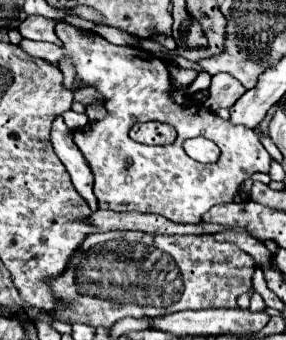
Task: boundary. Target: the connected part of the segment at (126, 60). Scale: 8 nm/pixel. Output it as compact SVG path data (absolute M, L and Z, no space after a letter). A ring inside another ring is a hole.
M60 22L56 26L56 36L58 42L34 42L34 40L22 40L22 48L36 58L44 58L52 62L54 66L60 66L62 56L70 56L76 72L78 72L78 82L80 84L94 84L104 96L106 96L106 110L108 116L100 122L90 122L82 130L74 132L74 142L88 160L92 172L94 172L94 194L98 198L98 208L112 210L115 212L134 211L146 212L146 214L162 214L164 218L172 222L182 222L182 224L198 224L202 220L202 214L208 212L214 204L220 202L232 202L234 194L238 192L238 186L244 178L252 176L254 172L268 172L270 170L270 154L254 134L254 130L246 126L232 126L224 122L218 114L206 110L206 108L184 108L174 102L174 84L168 72L168 66L164 64L162 58L158 56L138 56L134 46L114 46L106 42L104 38L98 36L86 36L80 32L80 28ZM138 122L166 122L172 128L176 128L178 136L174 144L162 146L150 146L134 142L130 138L130 128ZM204 136L212 142L216 142L222 150L218 162L214 164L202 164L190 158L184 150L184 140L186 138L196 138Z

